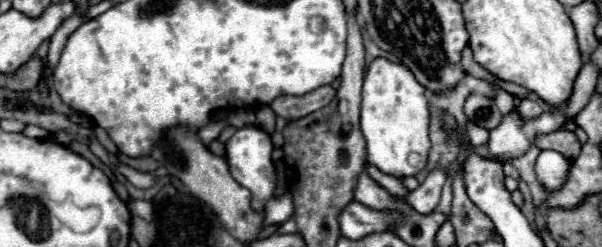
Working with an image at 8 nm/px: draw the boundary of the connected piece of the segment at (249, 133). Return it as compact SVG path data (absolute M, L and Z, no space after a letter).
M243 126L227 140L225 148L227 148L225 158L229 164L231 176L241 186L251 190L251 208L255 212L265 212L265 204L267 204L267 200L273 198L273 192L277 186L277 174L275 174L275 166L273 166L273 158L271 158L271 152L273 152L271 136L259 126Z

